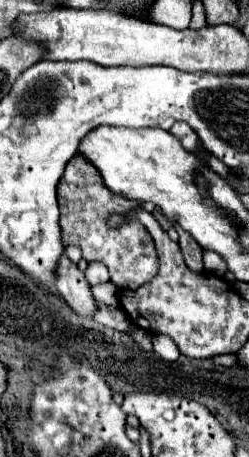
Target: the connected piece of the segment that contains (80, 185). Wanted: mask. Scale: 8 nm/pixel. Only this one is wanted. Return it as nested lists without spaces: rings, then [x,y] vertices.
[[[75,154],[65,168],[65,174],[57,186],[57,196],[59,196],[59,210],[61,210],[61,240],[63,246],[79,246],[83,252],[83,258],[87,262],[103,262],[109,268],[111,282],[125,290],[125,288],[139,288],[147,284],[149,280],[155,278],[159,270],[153,238],[141,226],[137,220],[125,220],[119,228],[111,228],[107,222],[113,214],[125,214],[135,208],[139,208],[139,202],[135,200],[125,200],[109,188],[105,188],[105,182],[101,180],[101,174],[85,156]]]

